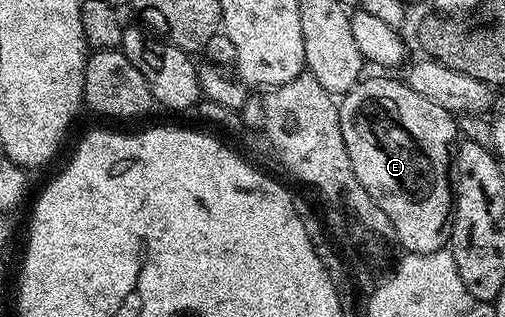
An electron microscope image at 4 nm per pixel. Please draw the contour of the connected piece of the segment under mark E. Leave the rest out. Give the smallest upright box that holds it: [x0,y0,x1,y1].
[337,76,459,254]

